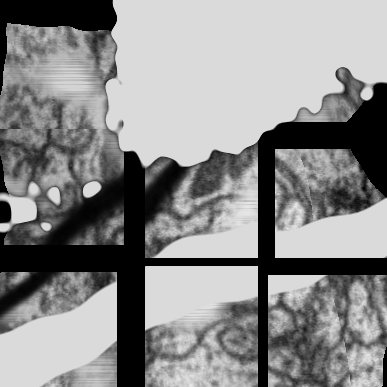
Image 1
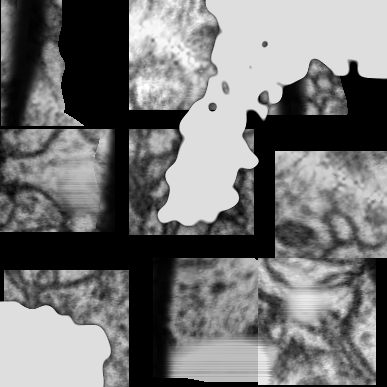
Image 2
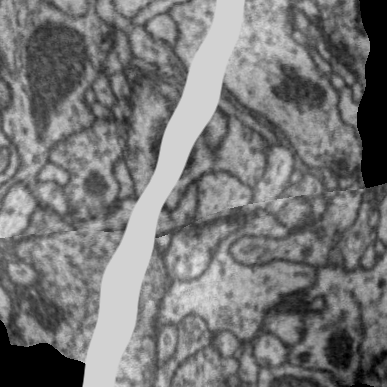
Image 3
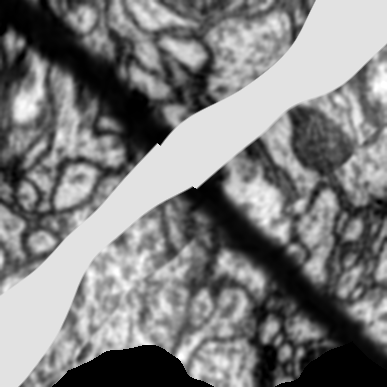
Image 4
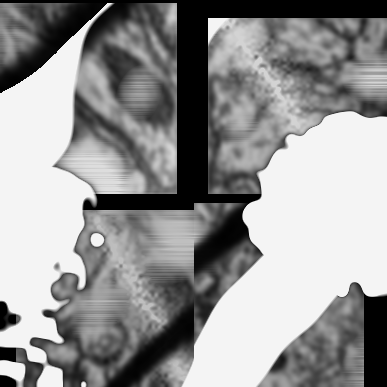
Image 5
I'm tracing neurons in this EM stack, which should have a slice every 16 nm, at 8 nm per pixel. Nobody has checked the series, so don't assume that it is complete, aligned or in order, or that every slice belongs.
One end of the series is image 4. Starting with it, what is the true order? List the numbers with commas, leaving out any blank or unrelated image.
4, 2, 5, 1, 3

